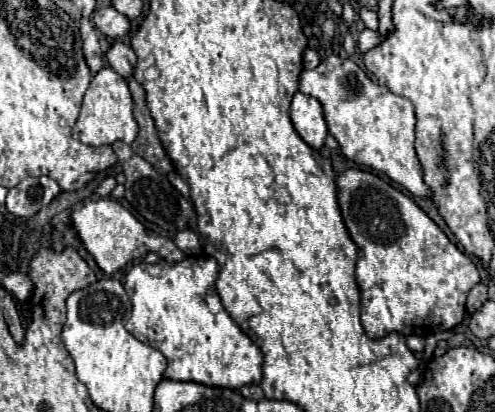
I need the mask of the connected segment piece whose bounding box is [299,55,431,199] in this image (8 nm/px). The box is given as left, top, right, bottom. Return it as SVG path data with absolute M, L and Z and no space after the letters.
M329 55L319 67L303 71L299 91L321 101L329 133L337 139L347 159L385 173L411 195L431 199L431 191L423 181L423 167L415 153L415 111L405 97L393 95L387 87L373 83L359 65L339 55Z

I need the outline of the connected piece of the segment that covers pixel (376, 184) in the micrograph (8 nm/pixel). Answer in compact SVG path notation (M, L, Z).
M347 169L337 177L337 195L358 248L355 277L361 287L361 323L366 335L379 339L397 331L427 337L459 325L465 317L467 295L479 283L479 269L471 257L465 257L411 197L373 173Z

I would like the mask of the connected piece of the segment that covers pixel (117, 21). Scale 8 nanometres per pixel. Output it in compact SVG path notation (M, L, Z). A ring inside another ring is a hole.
M113 5L103 7L103 9L97 9L97 11L93 13L93 23L95 23L95 27L97 27L103 35L107 35L107 37L111 37L111 39L123 37L123 35L127 35L129 29L131 29L131 21L129 21L123 13L119 13Z

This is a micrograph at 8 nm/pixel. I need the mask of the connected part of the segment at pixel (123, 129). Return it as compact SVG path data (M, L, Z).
M103 67L91 79L91 85L83 97L83 105L81 105L81 113L75 123L75 129L79 133L79 139L85 145L93 145L93 147L111 145L115 141L125 141L127 145L131 145L133 139L137 137L139 127L133 119L133 99L131 99L127 81L121 75L117 75L111 67Z

